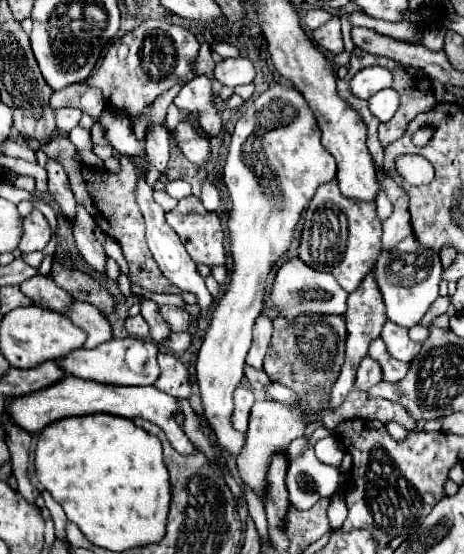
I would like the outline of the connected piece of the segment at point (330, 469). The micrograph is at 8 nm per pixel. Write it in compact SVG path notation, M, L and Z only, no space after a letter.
M326 428L316 429L305 452L289 462L287 470L289 500L299 510L309 510L319 498L331 496L335 490L339 490L341 484L339 470L335 466L323 464L314 452L317 440L327 436L329 431Z

